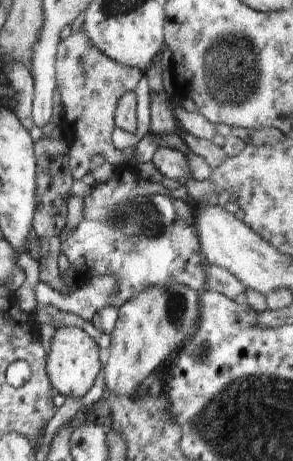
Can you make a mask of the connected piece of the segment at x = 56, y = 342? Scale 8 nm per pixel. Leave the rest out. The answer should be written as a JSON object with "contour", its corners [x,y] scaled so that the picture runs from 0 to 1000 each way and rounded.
{"contour":[[[253,707],[195,711],[171,742],[157,805],[184,850],[225,861],[290,859],[345,803],[334,746],[276,709]]]}

